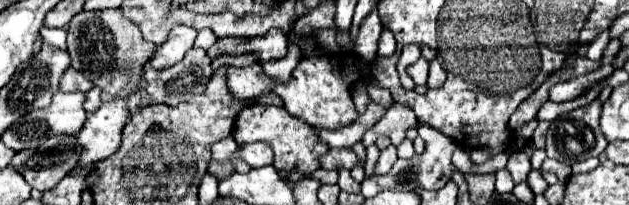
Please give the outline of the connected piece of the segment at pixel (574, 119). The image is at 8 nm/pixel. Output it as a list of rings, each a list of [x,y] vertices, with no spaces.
[[[595,99],[589,105],[575,109],[571,113],[563,113],[555,121],[551,121],[551,127],[547,131],[547,147],[545,147],[547,157],[553,157],[553,159],[569,163],[569,165],[583,161],[587,157],[599,157],[599,153],[603,153],[605,147],[607,147],[607,139],[605,139],[605,135],[601,133],[601,127],[599,127],[601,105],[603,103],[599,99]]]

